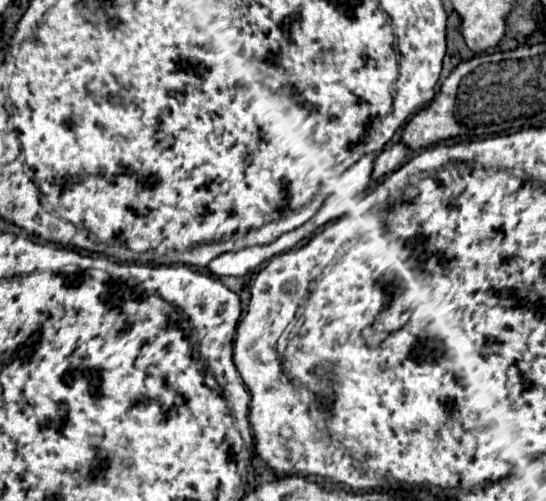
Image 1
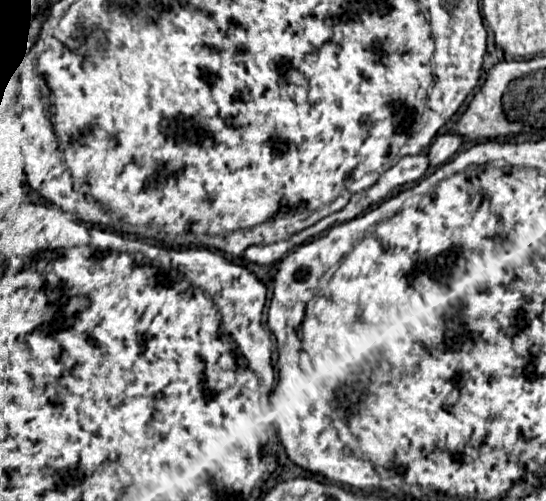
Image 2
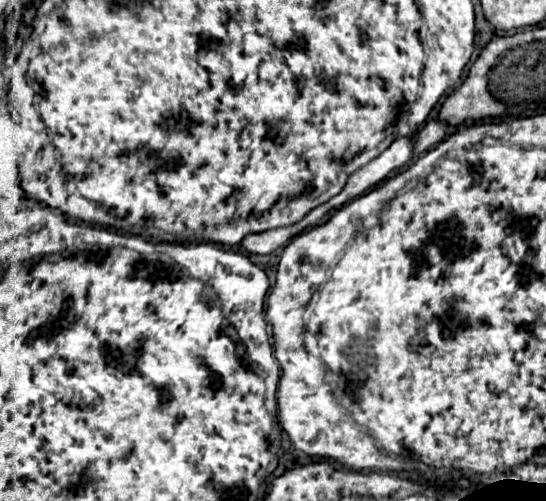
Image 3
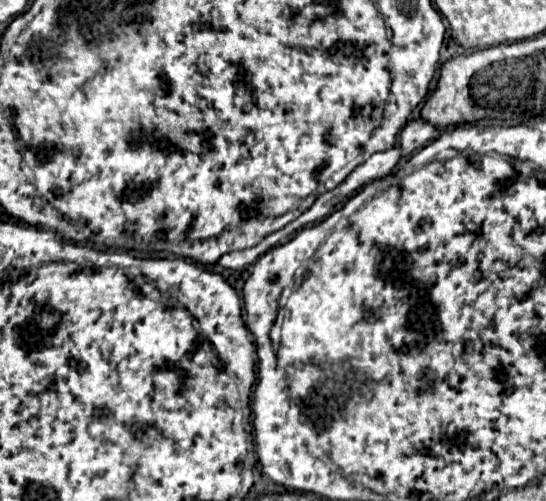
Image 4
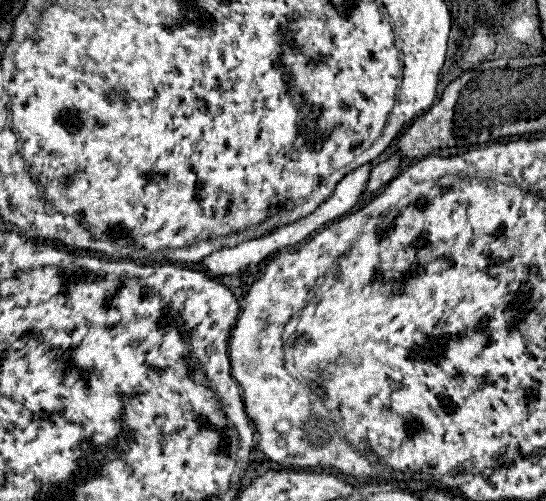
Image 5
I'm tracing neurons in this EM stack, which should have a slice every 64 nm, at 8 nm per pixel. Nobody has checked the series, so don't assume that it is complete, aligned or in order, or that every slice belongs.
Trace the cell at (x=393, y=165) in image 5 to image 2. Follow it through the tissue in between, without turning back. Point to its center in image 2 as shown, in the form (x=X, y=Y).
(x=445, y=147)

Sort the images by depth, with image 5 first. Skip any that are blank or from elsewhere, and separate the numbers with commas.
5, 1, 3, 2, 4

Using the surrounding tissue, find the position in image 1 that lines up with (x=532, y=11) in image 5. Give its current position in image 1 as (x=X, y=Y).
(x=530, y=7)

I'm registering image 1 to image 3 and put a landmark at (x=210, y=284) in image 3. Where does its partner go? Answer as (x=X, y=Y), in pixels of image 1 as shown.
(x=183, y=305)

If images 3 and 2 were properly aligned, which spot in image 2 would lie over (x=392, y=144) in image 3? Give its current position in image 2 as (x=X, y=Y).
(x=398, y=164)

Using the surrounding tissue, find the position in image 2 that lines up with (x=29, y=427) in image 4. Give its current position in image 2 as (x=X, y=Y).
(x=49, y=409)

